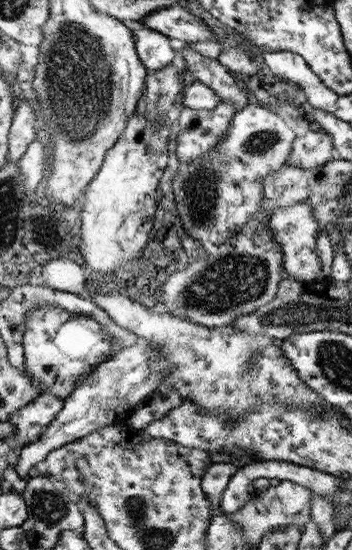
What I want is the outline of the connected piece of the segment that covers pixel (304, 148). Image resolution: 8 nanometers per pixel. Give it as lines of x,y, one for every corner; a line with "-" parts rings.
309,130
293,139
288,165
299,168
315,168
336,158
332,137
325,132

